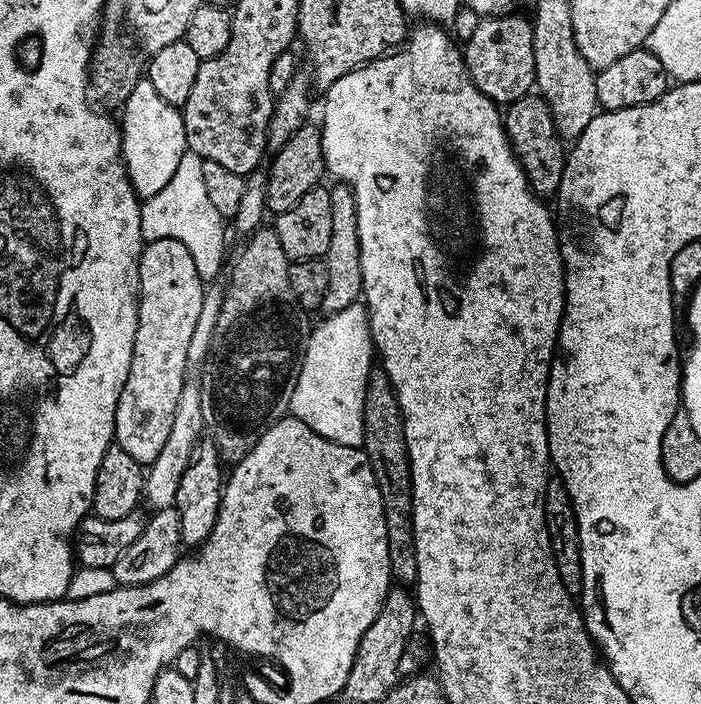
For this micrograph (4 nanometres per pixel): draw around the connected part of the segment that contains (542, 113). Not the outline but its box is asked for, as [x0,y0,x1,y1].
[502,94,566,198]

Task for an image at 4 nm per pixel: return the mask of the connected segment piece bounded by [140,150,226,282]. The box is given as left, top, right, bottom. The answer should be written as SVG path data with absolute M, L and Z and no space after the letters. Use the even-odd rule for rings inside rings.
M185 151L182 162L174 169L170 182L158 190L158 194L147 197L140 205L140 225L144 241L174 238L190 250L194 266L198 266L201 280L211 282L221 275L220 267L224 264L224 224L225 217L210 202L206 194L205 179L202 178L204 160L198 154Z

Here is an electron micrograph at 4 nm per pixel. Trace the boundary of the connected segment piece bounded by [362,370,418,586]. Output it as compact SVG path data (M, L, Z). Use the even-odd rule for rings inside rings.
M382 370L368 374L366 398L364 399L364 452L378 482L382 498L382 510L386 518L386 550L390 550L390 566L387 571L391 579L400 586L412 586L418 574L418 558L414 548L414 526L412 525L412 475L406 450L404 419L400 413L396 392L388 376Z

